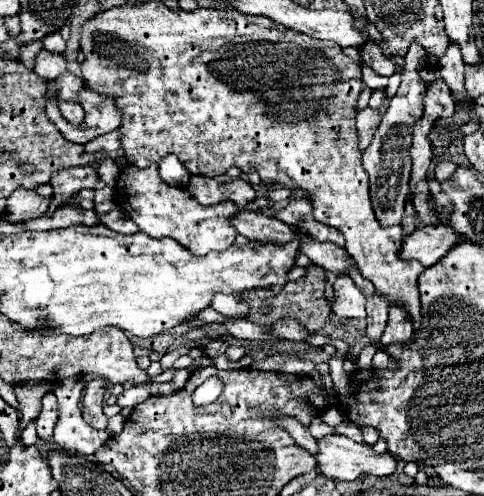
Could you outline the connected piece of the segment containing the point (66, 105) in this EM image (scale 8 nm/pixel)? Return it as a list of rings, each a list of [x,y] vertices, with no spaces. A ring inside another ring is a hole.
[[[58,102],[58,104],[60,104],[62,116],[64,116],[70,124],[78,126],[78,124],[84,122],[84,110],[82,110],[82,106],[80,106],[78,102]]]

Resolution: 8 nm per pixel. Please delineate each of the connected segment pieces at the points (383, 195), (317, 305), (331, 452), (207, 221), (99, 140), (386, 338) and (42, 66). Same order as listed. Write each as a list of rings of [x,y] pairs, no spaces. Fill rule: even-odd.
[[[410,42],[410,48],[404,56],[404,70],[402,70],[402,84],[396,92],[396,96],[390,100],[390,106],[386,114],[382,116],[382,122],[372,138],[372,144],[364,150],[364,170],[370,176],[370,198],[376,212],[376,218],[382,224],[400,224],[406,198],[410,194],[408,190],[408,178],[412,170],[412,158],[410,158],[410,146],[412,146],[412,128],[424,114],[424,96],[426,96],[426,84],[418,76],[418,66],[426,60],[426,50],[418,42]]]
[[[306,266],[306,274],[294,282],[286,282],[280,292],[276,290],[270,290],[270,288],[262,288],[262,290],[244,290],[240,294],[242,302],[246,302],[250,306],[248,314],[244,316],[248,322],[254,322],[254,324],[274,324],[282,318],[292,318],[296,322],[300,322],[304,326],[304,330],[308,334],[314,334],[314,332],[320,332],[320,328],[326,326],[332,310],[330,310],[330,304],[328,300],[324,298],[324,288],[316,288],[316,284],[326,284],[326,270],[320,268],[320,266]],[[268,300],[272,304],[272,312],[270,314],[260,314],[260,304]]]
[[[330,434],[324,436],[318,442],[318,452],[314,454],[316,458],[316,468],[320,470],[320,474],[324,474],[326,478],[332,480],[356,480],[364,474],[374,474],[374,476],[388,476],[396,470],[396,458],[392,454],[376,454],[372,450],[372,446],[368,444],[356,444],[354,440],[350,440],[348,436],[342,434]]]
[[[150,164],[148,168],[124,166],[116,182],[116,196],[120,208],[140,226],[140,230],[148,236],[166,236],[178,240],[192,254],[208,254],[212,250],[228,250],[238,236],[232,220],[238,214],[238,206],[232,200],[202,206],[194,196],[186,192],[186,188],[170,186],[162,178],[158,178],[158,164]]]
[[[119,129],[111,133],[104,134],[95,138],[84,145],[87,153],[96,153],[104,150],[113,160],[118,158],[118,150],[120,148],[121,133]]]
[[[390,310],[388,326],[382,334],[382,346],[388,348],[392,344],[406,346],[412,340],[412,326],[408,326],[408,320],[404,318],[404,310]]]
[[[42,48],[34,62],[36,62],[34,72],[44,80],[52,80],[66,72],[66,56],[64,54],[54,54],[54,52],[48,52]]]

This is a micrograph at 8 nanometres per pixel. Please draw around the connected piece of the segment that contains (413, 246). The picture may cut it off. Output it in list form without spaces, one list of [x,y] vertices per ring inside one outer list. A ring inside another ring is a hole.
[[[444,224],[438,226],[422,226],[414,232],[406,234],[406,240],[402,242],[402,248],[398,256],[402,260],[418,260],[422,266],[436,264],[456,242],[460,236]]]

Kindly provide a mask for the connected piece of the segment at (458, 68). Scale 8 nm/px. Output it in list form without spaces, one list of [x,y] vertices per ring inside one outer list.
[[[450,42],[450,46],[446,48],[444,56],[438,62],[438,70],[442,80],[450,86],[450,90],[456,94],[456,100],[460,102],[460,98],[466,98],[464,94],[464,62],[462,62],[462,54],[460,54],[460,46],[456,42]]]

